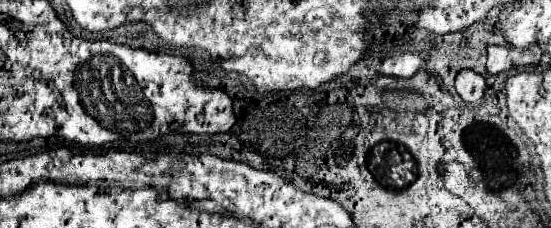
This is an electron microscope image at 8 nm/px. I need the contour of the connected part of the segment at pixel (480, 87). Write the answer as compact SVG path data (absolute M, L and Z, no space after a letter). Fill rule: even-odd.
M462 69L456 75L456 91L466 103L476 103L486 93L486 81L482 71L476 69Z

